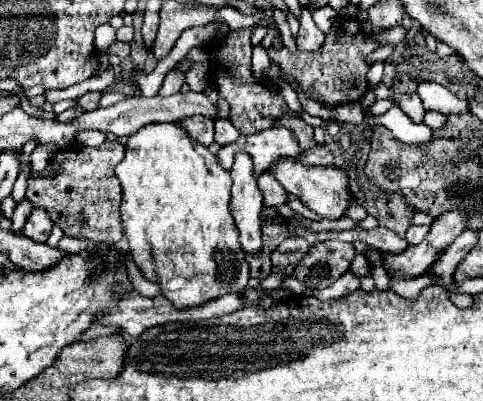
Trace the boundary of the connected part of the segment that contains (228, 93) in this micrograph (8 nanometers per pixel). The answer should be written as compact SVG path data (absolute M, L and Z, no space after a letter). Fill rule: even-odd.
M240 29L240 31L230 31L226 35L226 41L220 49L216 49L214 53L210 53L210 59L214 59L214 69L216 71L216 85L218 85L218 95L224 97L230 103L230 121L234 123L236 129L240 129L244 135L248 133L256 133L260 129L270 129L270 127L278 127L284 125L288 129L294 131L294 135L300 141L302 149L310 149L316 145L314 141L314 129L310 125L306 125L298 113L292 113L286 105L286 101L272 93L268 87L264 87L262 83L258 83L252 77L252 43L250 43L250 35L252 29Z

